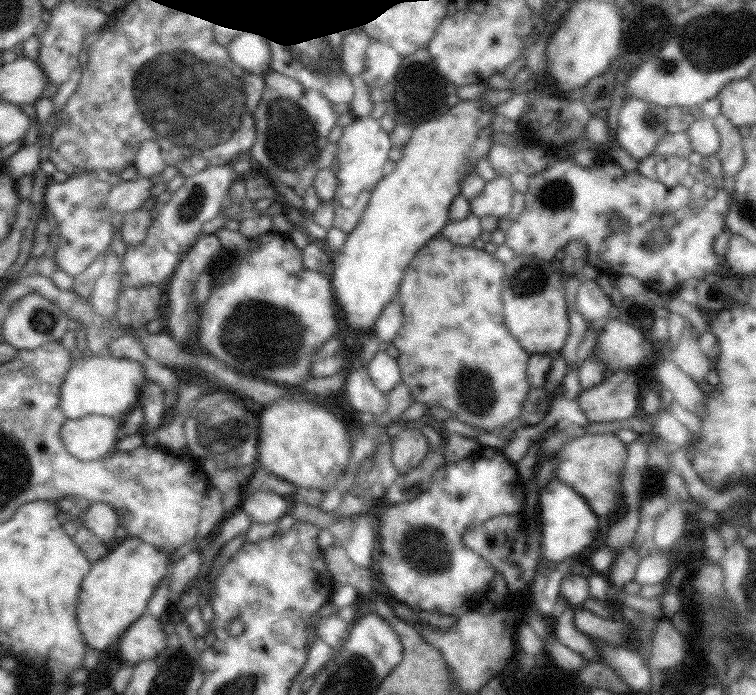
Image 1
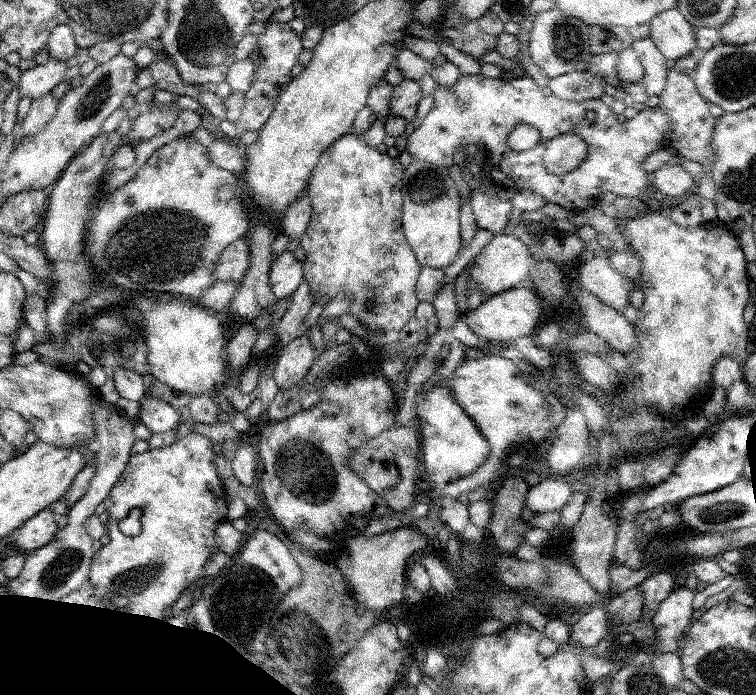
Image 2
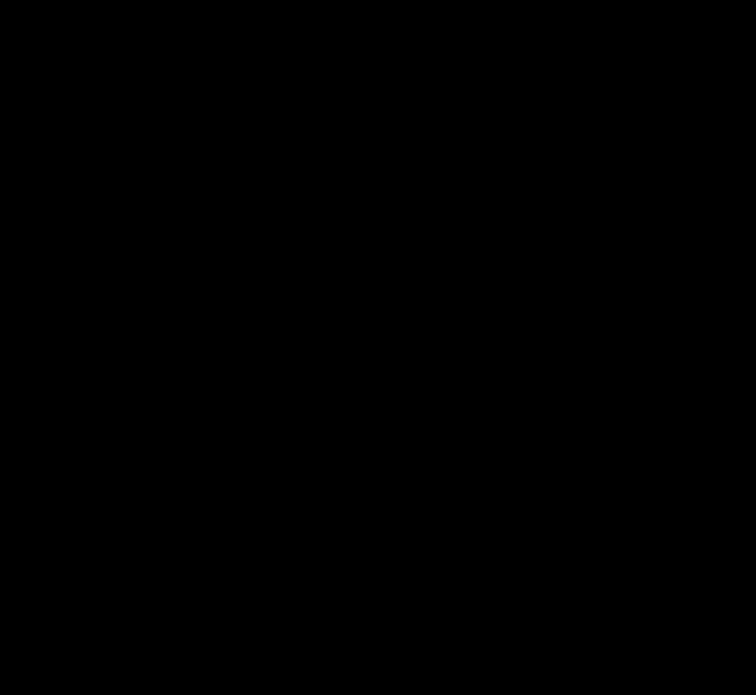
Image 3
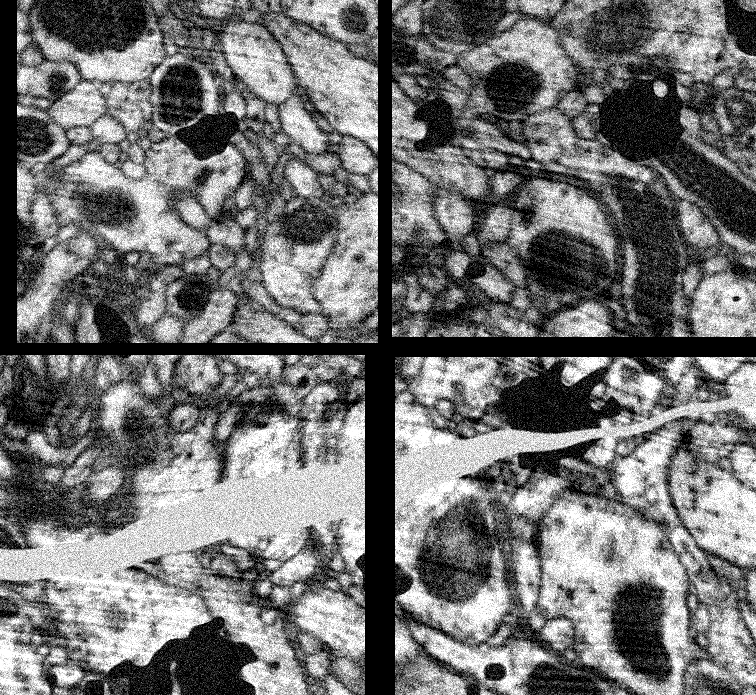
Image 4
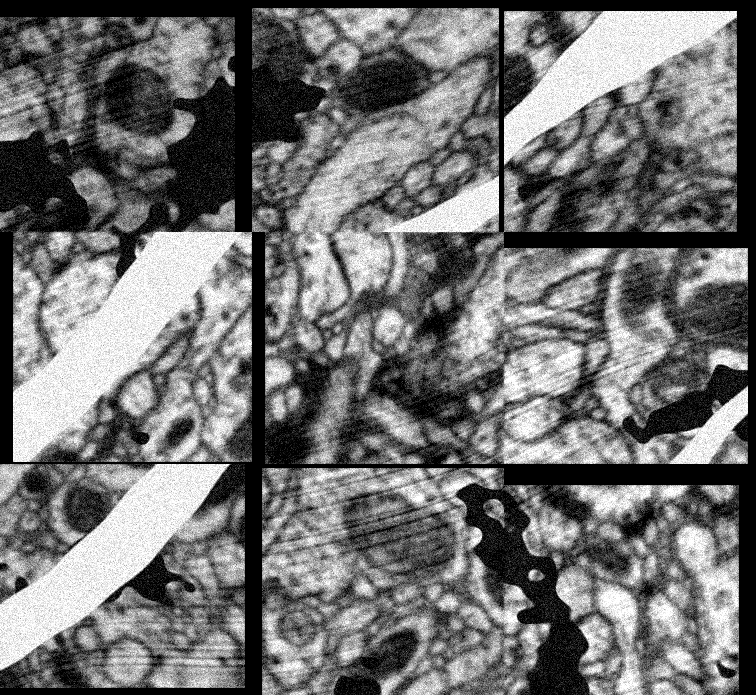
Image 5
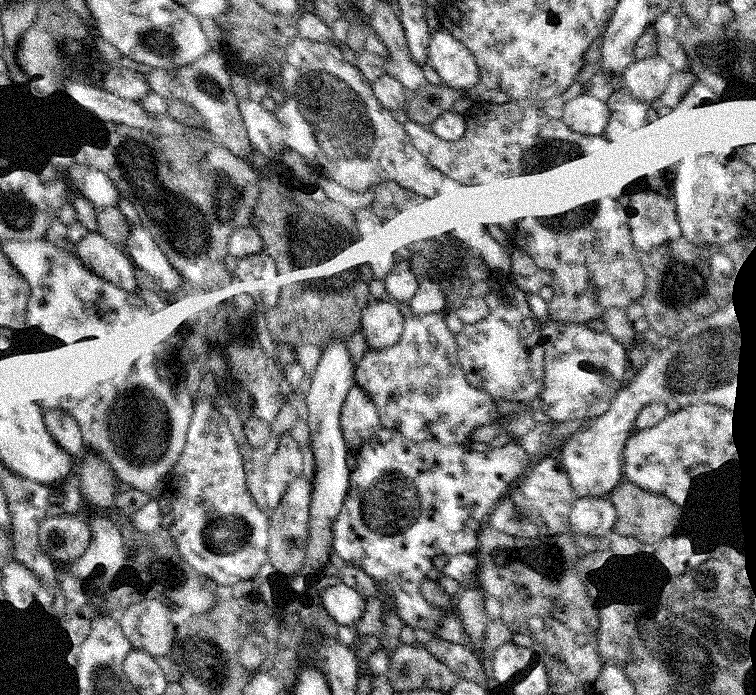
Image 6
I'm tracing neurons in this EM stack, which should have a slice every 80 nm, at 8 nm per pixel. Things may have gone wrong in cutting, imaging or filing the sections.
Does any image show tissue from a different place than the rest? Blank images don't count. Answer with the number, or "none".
6

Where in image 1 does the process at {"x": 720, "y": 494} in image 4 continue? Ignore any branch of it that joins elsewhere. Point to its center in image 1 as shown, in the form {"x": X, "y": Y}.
{"x": 117, "y": 589}

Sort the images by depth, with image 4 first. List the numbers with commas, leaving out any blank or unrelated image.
4, 5, 2, 1

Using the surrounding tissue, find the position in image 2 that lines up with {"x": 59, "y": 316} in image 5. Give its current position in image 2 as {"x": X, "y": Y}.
{"x": 9, "y": 494}

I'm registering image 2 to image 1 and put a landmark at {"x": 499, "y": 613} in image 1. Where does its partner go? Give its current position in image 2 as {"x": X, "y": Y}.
{"x": 387, "y": 540}

